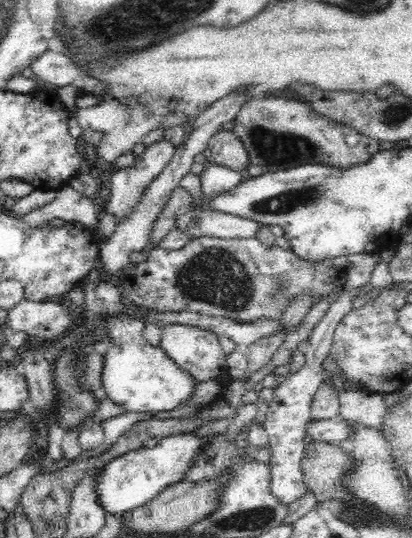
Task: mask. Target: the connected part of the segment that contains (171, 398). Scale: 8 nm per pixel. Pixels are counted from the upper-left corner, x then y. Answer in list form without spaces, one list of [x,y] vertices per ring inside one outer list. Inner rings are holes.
[[[108,315],[103,319],[107,323],[106,329],[108,336],[110,336],[110,341],[104,354],[105,364],[103,364],[103,388],[107,393],[107,399],[121,405],[125,411],[145,413],[170,412],[191,400],[195,387],[200,384],[195,383],[195,379],[187,373],[187,370],[179,368],[179,365],[165,354],[160,345],[153,346],[145,341],[143,330],[147,322],[142,318],[138,318],[138,316],[132,315]]]

